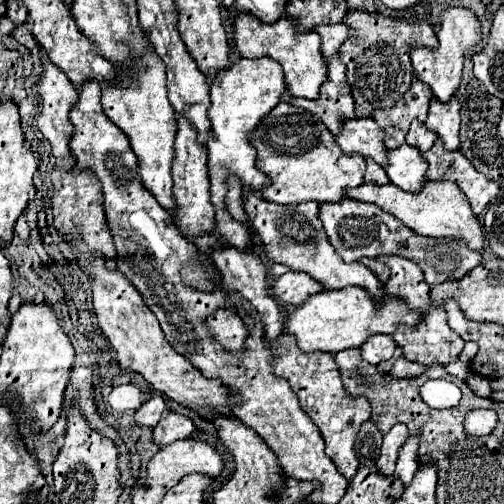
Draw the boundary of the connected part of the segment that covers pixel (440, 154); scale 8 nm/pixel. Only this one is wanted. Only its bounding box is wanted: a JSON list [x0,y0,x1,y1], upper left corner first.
[422,138,498,216]

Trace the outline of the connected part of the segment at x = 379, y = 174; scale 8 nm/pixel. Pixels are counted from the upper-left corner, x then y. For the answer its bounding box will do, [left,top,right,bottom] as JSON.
[366,160,388,184]

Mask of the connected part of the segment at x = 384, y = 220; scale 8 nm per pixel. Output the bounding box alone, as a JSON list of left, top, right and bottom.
[318,198,482,286]

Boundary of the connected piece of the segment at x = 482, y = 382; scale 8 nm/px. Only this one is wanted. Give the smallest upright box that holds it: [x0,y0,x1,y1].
[466,374,490,398]

